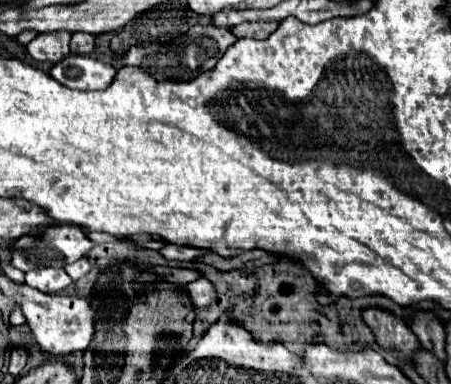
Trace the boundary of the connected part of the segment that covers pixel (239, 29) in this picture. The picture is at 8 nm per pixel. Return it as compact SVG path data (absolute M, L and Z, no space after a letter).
M244 22L244 24L232 26L230 30L236 38L248 36L248 38L256 38L256 40L266 40L276 28L278 28L278 22Z

